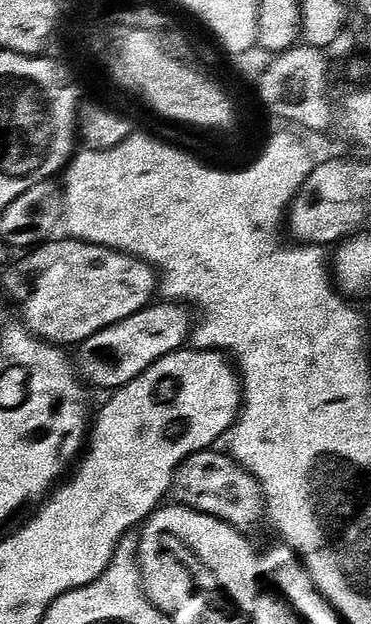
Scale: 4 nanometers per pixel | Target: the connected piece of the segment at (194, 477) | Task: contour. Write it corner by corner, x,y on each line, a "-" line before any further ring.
217,450
200,451
177,466
173,473
172,498
177,498
174,500
180,506
215,517
239,532
250,533
261,518
266,518
265,494
252,473
239,466
232,455

